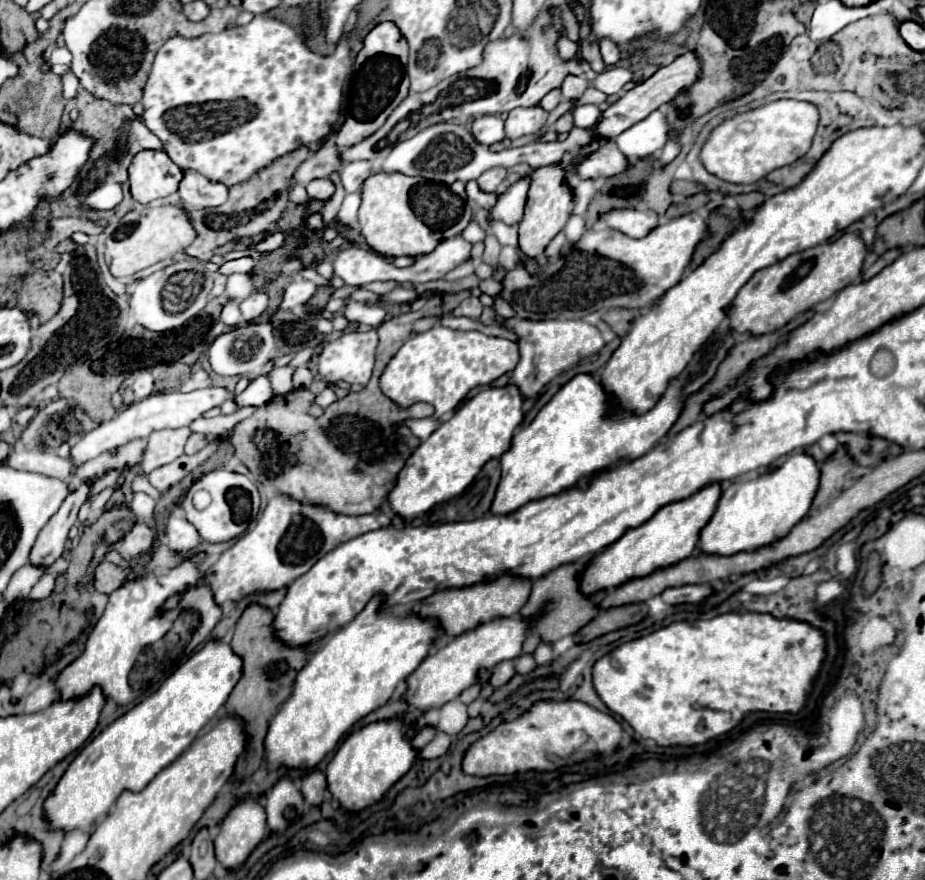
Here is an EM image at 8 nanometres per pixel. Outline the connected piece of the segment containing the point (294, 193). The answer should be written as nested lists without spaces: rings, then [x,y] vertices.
[[[292,183],[292,189],[288,189],[288,199],[292,203],[306,203],[308,201],[308,195],[306,195],[306,191],[304,191],[302,185]]]

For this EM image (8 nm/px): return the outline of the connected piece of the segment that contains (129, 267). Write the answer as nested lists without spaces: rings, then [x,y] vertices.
[[[146,205],[126,213],[120,219],[120,225],[116,227],[116,231],[106,239],[104,259],[114,277],[130,277],[158,263],[160,259],[166,259],[186,249],[194,241],[194,237],[196,233],[184,209],[180,209],[178,205]]]

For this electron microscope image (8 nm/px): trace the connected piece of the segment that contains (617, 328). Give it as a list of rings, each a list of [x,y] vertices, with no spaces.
[[[610,309],[602,315],[602,319],[614,329],[616,335],[624,337],[626,331],[630,329],[630,319],[632,319],[632,311],[630,309]]]

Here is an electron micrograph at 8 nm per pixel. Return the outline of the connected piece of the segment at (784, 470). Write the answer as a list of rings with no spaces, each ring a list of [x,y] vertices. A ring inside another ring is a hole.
[[[796,451],[784,461],[778,461],[774,469],[758,473],[744,483],[728,483],[724,489],[716,513],[700,533],[700,547],[704,553],[732,555],[738,551],[752,551],[762,545],[784,537],[798,521],[802,521],[820,487],[820,465],[806,451]]]

